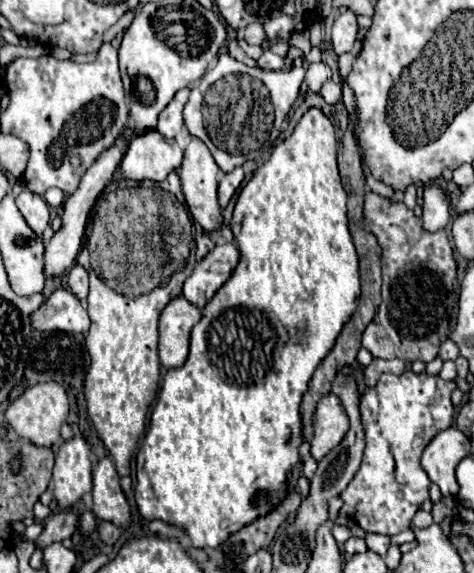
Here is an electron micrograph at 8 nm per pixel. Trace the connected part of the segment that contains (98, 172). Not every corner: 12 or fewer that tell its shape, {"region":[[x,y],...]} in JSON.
{"region":[[106,149],[64,203],[62,227],[46,243],[44,275],[74,265],[92,205],[124,155]]}

